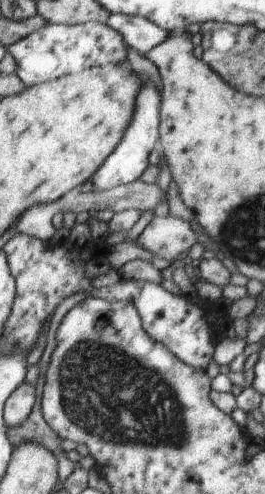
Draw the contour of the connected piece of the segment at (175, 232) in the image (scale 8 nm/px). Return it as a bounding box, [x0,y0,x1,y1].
[134,216,196,261]

